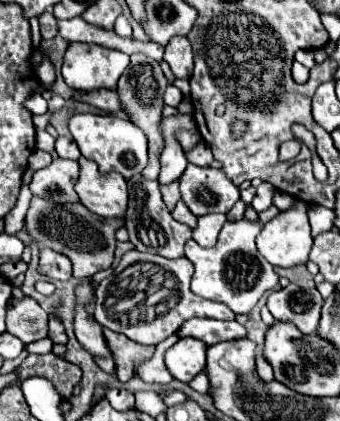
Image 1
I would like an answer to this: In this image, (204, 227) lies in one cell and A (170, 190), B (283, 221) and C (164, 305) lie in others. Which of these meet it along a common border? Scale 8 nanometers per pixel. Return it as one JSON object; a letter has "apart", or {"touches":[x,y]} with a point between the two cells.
{"A":"apart","B":"apart","C":"apart"}

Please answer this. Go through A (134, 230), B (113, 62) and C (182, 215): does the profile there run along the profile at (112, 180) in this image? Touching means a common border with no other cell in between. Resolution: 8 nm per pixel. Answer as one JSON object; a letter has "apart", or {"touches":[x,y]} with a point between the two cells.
{"A":{"touches":[127,201]},"B":"apart","C":"apart"}

